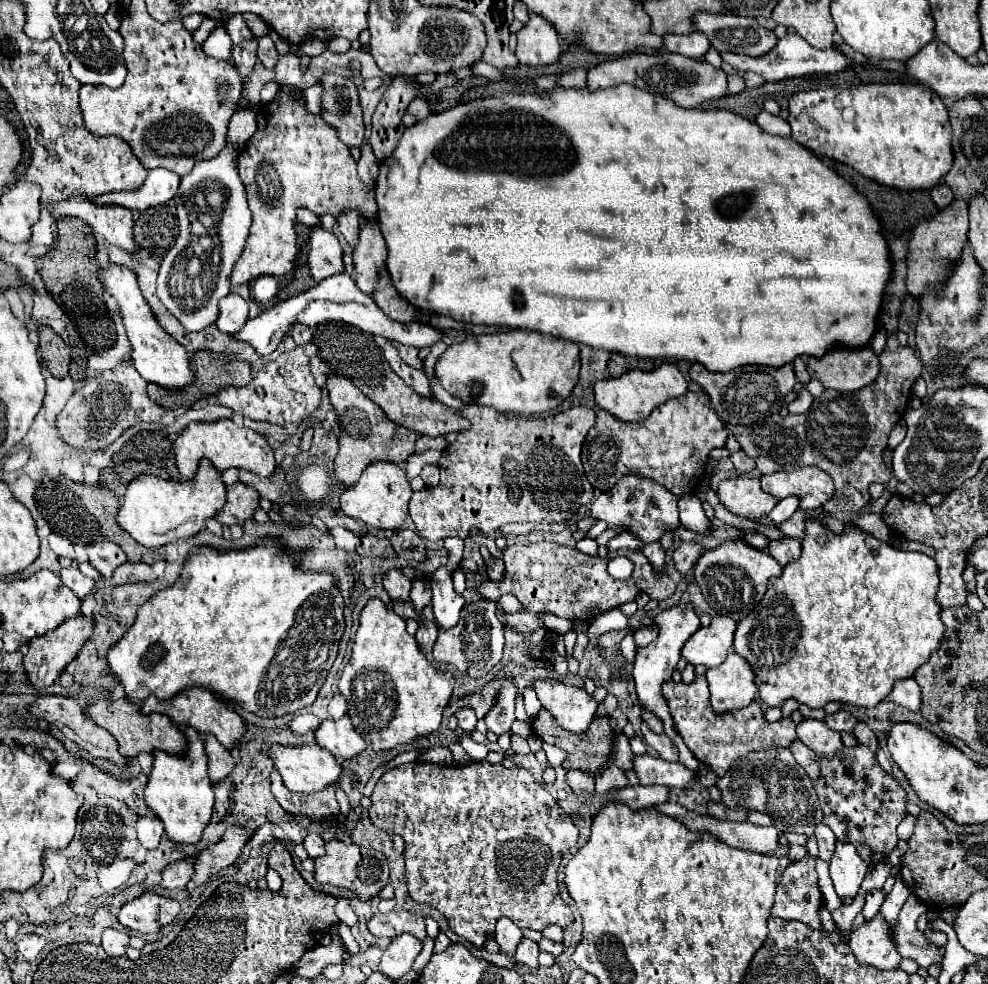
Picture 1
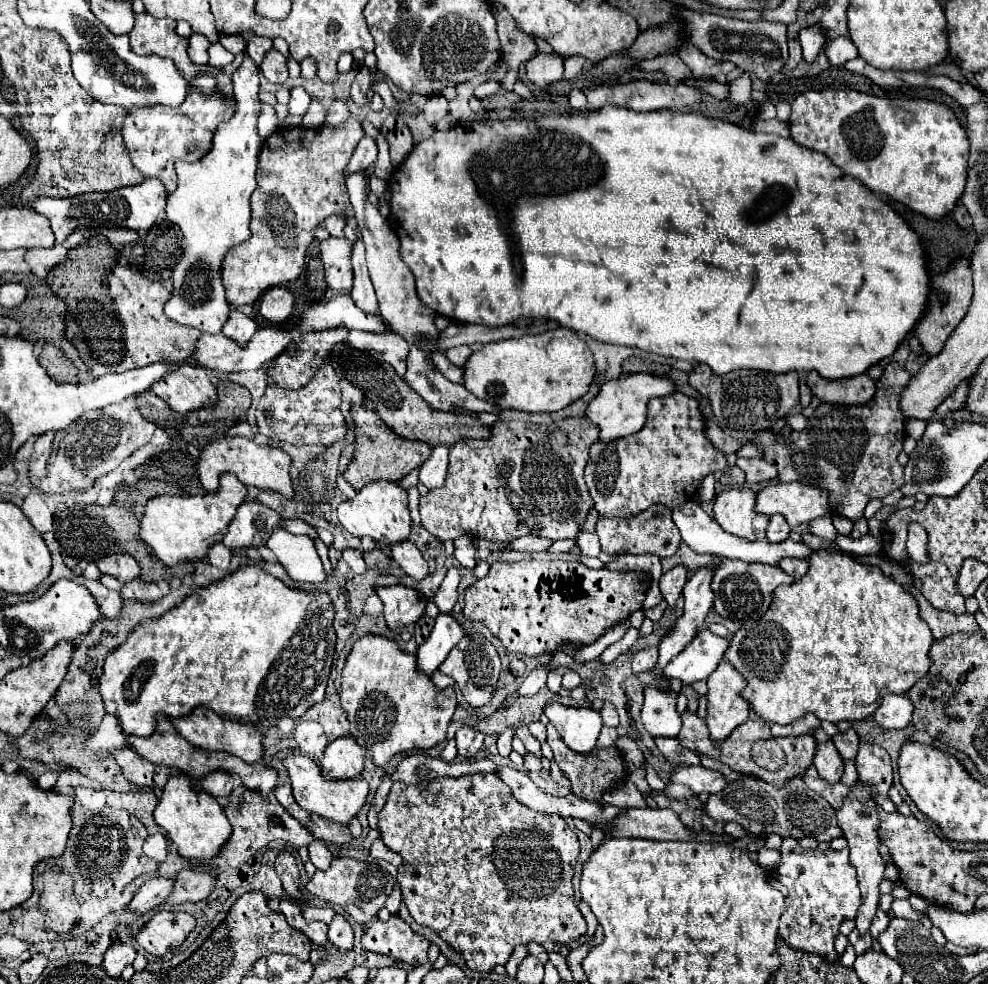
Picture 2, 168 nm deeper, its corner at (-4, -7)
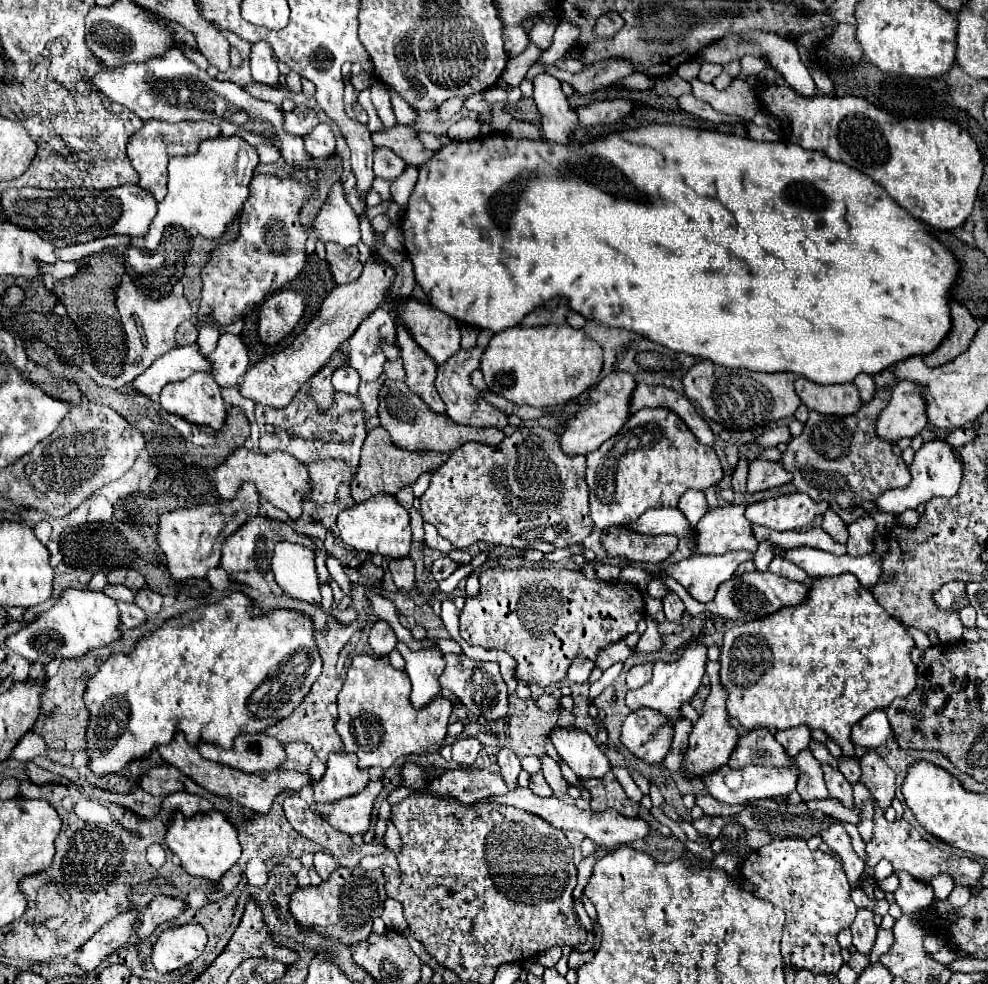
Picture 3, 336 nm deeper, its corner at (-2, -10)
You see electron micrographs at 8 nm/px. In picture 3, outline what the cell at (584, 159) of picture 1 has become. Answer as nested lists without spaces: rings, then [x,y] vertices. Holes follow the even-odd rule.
[[[656,123],[634,131],[610,133],[586,145],[512,139],[498,133],[482,135],[472,141],[450,141],[420,167],[418,183],[404,209],[402,229],[416,281],[436,309],[462,323],[500,333],[518,325],[530,311],[550,299],[568,297],[570,309],[586,319],[630,329],[672,351],[712,359],[724,367],[746,367],[764,373],[790,371],[820,385],[854,381],[858,373],[876,375],[898,361],[912,355],[924,357],[940,347],[952,327],[950,297],[960,273],[958,259],[930,235],[916,217],[900,207],[884,187],[862,171],[832,161],[820,151],[806,151],[794,143],[760,143],[738,135]]]

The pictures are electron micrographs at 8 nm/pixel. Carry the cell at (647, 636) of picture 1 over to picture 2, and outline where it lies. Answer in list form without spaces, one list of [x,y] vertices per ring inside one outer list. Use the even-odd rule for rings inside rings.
[[[654,646],[652,648],[644,648],[644,650],[634,654],[634,658],[632,658],[632,672],[638,674],[638,672],[644,672],[644,670],[652,670],[656,660],[658,660],[658,650]]]

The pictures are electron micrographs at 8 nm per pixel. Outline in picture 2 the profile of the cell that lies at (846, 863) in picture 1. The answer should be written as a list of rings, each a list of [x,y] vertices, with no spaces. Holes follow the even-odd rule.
[[[794,838],[782,842],[782,864],[774,876],[786,886],[786,910],[782,912],[778,925],[778,938],[792,948],[820,954],[828,960],[836,960],[834,938],[842,918],[854,918],[860,904],[860,890],[856,872],[848,860],[848,848],[844,850],[808,850],[800,848]]]

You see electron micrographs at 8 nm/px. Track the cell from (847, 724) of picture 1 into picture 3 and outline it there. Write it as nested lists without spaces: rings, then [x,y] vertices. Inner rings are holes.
[[[842,757],[840,761],[838,761],[838,769],[844,773],[844,777],[854,785],[854,783],[858,783],[858,779],[860,779],[860,765],[858,765],[858,759],[846,759],[846,757]]]

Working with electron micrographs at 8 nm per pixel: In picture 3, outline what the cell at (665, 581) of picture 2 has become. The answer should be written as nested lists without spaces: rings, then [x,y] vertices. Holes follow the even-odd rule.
[[[668,593],[668,595],[664,597],[664,613],[666,613],[666,619],[668,619],[668,621],[680,623],[684,611],[686,611],[686,607],[684,607],[682,599],[680,599],[676,593]]]

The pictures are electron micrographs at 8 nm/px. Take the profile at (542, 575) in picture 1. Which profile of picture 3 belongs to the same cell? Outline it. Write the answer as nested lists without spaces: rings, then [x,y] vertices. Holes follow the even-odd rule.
[[[488,567],[484,571],[480,571],[480,593],[476,597],[466,597],[466,605],[460,613],[460,637],[470,643],[470,645],[476,645],[476,647],[484,647],[484,649],[502,649],[506,651],[510,657],[516,659],[516,669],[514,669],[514,677],[516,681],[526,681],[526,683],[534,683],[538,687],[548,687],[550,683],[558,683],[566,677],[566,671],[568,667],[572,665],[572,661],[578,657],[578,655],[584,655],[586,659],[590,661],[596,661],[598,653],[624,639],[626,635],[634,633],[636,631],[636,625],[638,621],[644,617],[644,597],[640,593],[638,587],[632,587],[632,585],[624,585],[624,583],[608,583],[608,581],[590,581],[586,579],[580,571],[570,571],[570,569],[526,569],[526,567],[520,567],[520,569],[502,569],[502,567]]]

